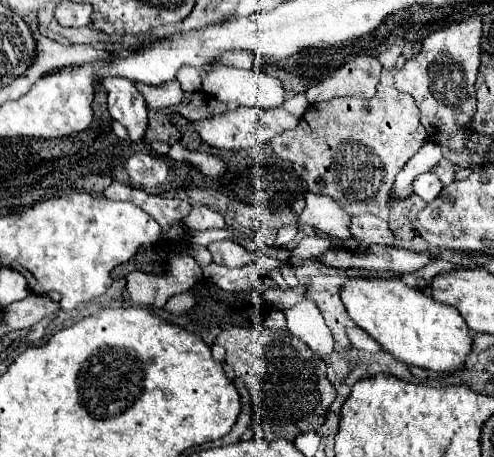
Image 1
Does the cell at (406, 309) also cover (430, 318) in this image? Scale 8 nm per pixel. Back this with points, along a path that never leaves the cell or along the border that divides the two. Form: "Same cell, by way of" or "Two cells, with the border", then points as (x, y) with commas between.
Same cell, by way of (425, 325)

